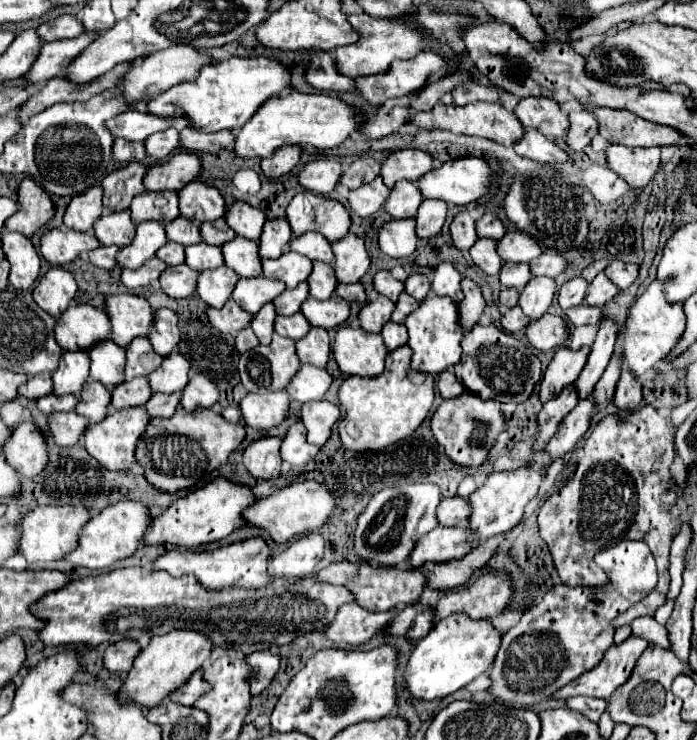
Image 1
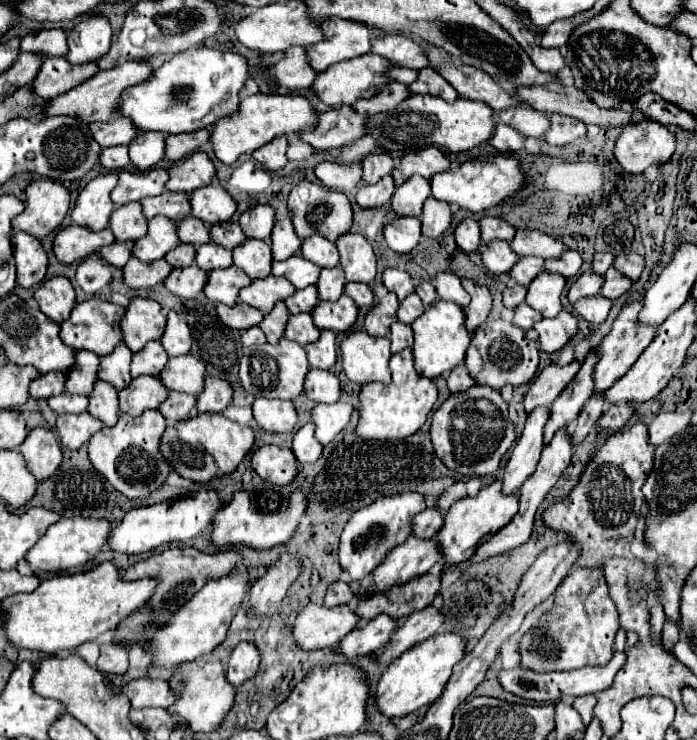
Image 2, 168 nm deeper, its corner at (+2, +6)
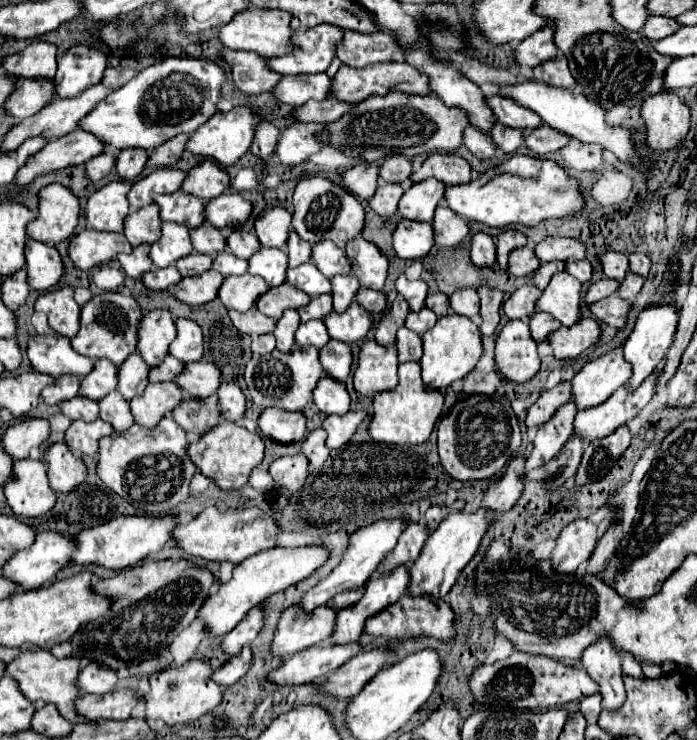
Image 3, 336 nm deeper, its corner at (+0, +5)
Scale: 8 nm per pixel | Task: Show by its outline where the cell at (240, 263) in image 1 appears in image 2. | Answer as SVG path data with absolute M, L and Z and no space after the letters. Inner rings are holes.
M247 239L237 251L233 251L235 267L243 269L251 279L265 279L271 275L271 245L267 241Z

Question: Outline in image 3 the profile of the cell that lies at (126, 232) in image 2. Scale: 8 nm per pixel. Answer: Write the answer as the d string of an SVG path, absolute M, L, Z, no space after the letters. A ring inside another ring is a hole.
M149 204L147 208L139 208L139 210L129 212L127 220L125 220L123 234L131 246L153 244L155 240L159 240L159 236L161 236L159 206Z

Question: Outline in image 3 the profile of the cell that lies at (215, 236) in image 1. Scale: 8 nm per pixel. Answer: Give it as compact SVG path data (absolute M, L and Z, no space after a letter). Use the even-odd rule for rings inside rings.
M229 230L227 232L227 250L237 256L247 260L255 250L259 250L259 240L255 238L253 232L243 232L243 230Z

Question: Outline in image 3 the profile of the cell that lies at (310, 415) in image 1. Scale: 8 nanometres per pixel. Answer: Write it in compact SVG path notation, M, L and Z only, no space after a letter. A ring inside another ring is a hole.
M349 410L347 414L331 414L323 420L323 430L327 432L327 446L341 448L351 440L357 430L357 424L367 416L365 410Z

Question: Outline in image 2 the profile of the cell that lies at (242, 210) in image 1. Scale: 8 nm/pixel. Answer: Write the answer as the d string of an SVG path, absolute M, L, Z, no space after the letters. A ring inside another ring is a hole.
M255 205L241 215L241 229L249 239L269 239L275 225L275 211L271 205Z

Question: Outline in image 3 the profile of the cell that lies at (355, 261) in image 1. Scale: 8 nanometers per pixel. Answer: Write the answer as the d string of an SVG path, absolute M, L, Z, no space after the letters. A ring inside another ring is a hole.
M361 236L353 238L345 246L347 256L353 260L351 272L359 278L361 286L381 290L387 278L387 258L371 242L365 242Z

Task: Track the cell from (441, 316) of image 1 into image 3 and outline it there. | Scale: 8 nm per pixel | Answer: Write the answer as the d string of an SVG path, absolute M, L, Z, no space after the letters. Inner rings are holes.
M449 312L423 334L423 356L421 356L423 382L431 388L447 388L455 380L461 380L467 372L471 372L477 360L481 358L481 354L483 348L481 348L479 328L467 316Z

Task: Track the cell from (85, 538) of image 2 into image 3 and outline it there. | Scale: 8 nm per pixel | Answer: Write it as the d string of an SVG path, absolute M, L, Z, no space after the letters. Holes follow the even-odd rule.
M41 532L31 548L19 550L3 566L3 576L15 580L23 590L39 588L71 562L73 550L75 538L61 532Z

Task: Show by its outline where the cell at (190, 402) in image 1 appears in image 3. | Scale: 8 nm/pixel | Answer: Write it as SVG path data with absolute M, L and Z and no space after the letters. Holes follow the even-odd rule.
M221 382L217 394L219 394L221 418L237 422L245 414L245 396L241 388L233 382Z

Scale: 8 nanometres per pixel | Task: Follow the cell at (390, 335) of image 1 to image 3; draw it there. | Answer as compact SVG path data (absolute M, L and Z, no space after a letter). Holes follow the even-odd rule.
M399 328L397 332L397 350L399 350L399 362L419 360L421 358L421 336L417 332L411 332L409 328Z

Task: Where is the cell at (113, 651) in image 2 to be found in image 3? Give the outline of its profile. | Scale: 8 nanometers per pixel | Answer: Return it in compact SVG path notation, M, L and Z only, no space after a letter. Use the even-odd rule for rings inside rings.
M99 662L87 664L79 674L79 690L91 692L91 694L105 694L111 692L117 684L117 672L109 666L103 666Z

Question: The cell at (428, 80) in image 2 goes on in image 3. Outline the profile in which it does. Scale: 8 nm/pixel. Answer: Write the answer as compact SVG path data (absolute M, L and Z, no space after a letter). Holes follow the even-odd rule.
M377 64L377 66L365 66L365 68L351 68L341 66L337 76L333 78L333 96L343 102L361 102L367 96L385 96L391 90L407 92L407 94L431 94L431 88L427 88L427 78L423 72L415 72L409 64Z

